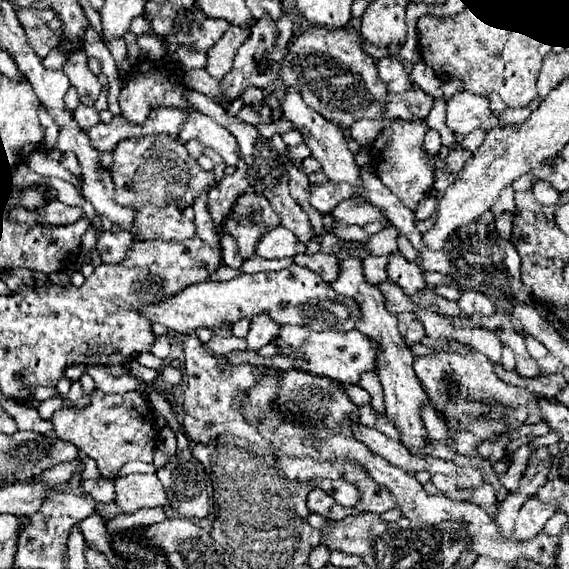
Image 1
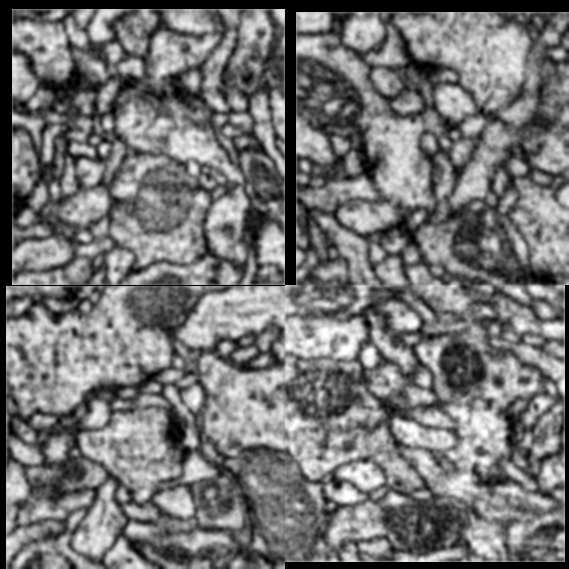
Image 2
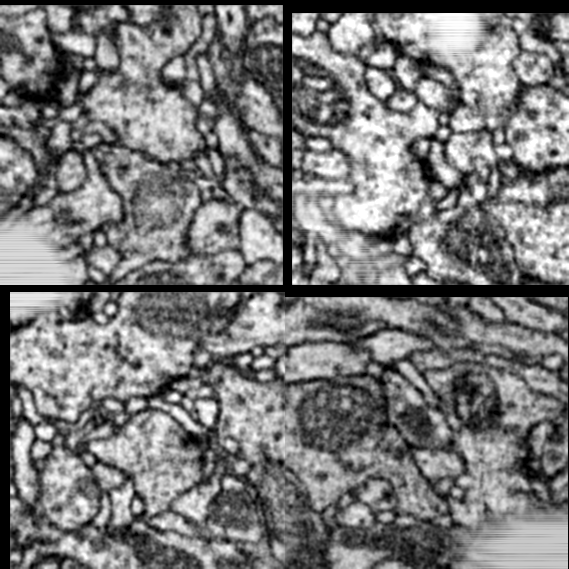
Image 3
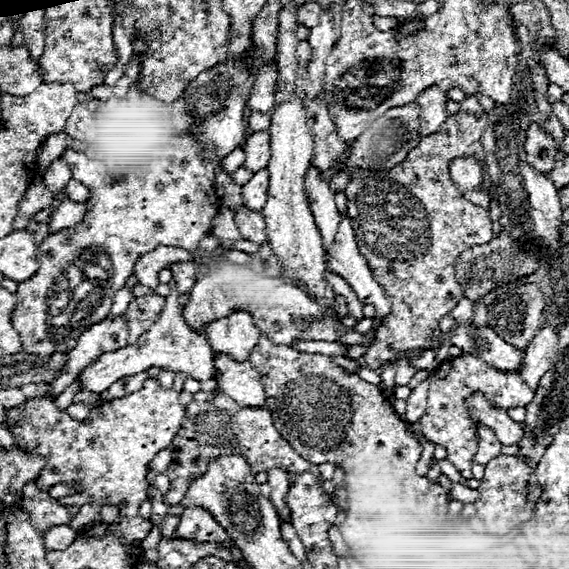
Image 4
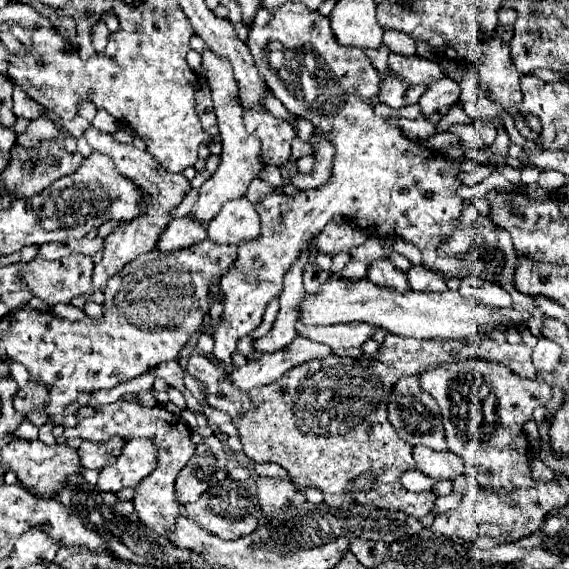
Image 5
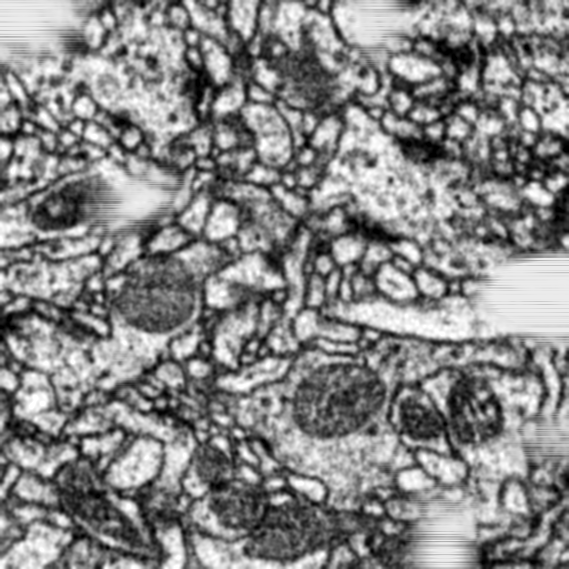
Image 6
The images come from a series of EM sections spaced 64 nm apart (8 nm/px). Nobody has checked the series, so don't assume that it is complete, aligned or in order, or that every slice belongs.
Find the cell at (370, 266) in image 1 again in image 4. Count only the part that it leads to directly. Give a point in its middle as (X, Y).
(255, 192)

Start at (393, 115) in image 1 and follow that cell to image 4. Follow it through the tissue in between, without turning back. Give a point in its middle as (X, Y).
(75, 189)

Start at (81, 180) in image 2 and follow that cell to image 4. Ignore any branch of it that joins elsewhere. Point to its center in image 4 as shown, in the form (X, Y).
(196, 525)

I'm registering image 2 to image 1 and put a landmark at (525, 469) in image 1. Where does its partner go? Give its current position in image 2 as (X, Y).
(540, 431)

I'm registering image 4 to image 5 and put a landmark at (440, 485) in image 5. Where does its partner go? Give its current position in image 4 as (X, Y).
(459, 101)

